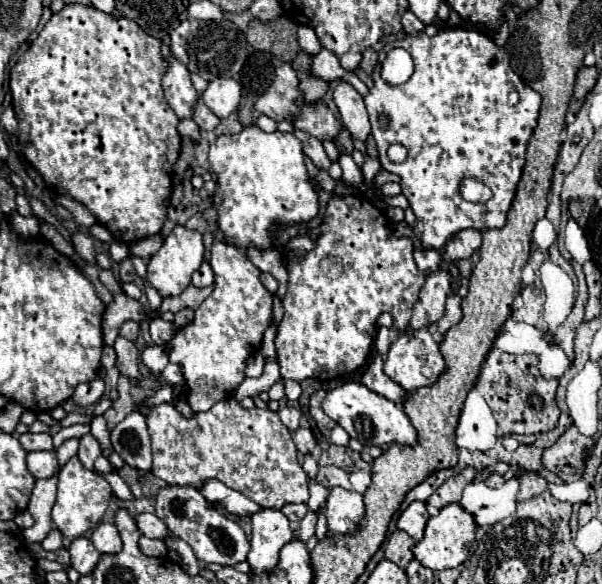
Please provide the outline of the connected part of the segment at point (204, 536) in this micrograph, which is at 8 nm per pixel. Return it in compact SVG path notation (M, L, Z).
M163 486L157 492L157 504L155 514L165 522L165 526L185 540L195 556L203 562L215 562L221 566L235 566L239 562L247 560L247 554L251 550L251 544L245 536L245 530L239 526L239 522L223 512L219 512L215 506L211 506L197 488L193 486Z

